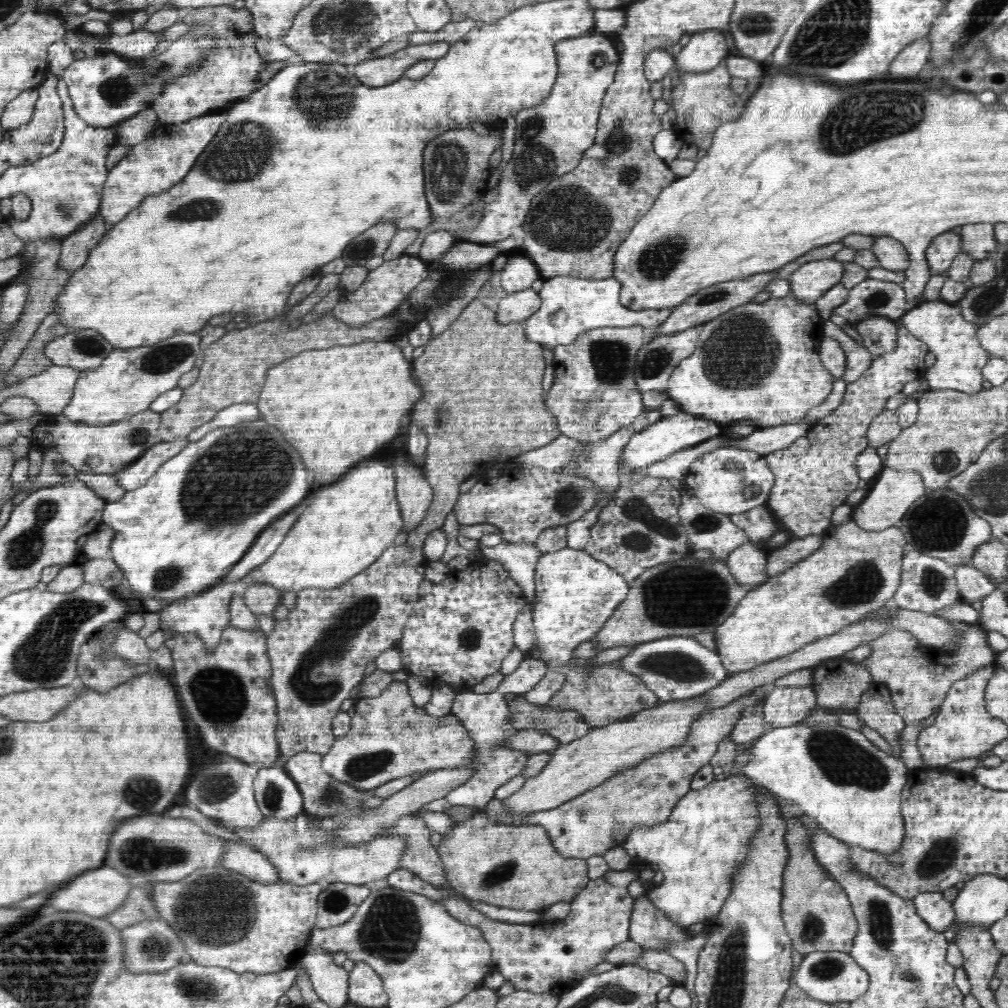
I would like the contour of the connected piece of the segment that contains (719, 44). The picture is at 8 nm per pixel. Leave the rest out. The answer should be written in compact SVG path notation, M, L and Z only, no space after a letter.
M720 32L695 33L675 58L676 70L679 74L710 72L729 54L726 38Z

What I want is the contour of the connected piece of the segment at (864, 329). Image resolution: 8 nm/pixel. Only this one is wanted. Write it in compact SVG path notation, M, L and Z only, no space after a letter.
M870 316L858 322L855 327L862 337L863 345L874 358L896 350L898 326L889 318Z

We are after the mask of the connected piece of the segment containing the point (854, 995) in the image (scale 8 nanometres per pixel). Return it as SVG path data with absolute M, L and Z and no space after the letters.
M811 952L802 957L800 965L796 967L794 982L800 991L811 996L812 999L826 1003L852 1002L867 992L869 982L868 973L849 955L849 953Z

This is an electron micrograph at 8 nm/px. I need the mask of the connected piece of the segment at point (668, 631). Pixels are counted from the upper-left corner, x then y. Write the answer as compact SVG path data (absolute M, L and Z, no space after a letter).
M692 555L647 568L629 585L626 598L593 638L597 650L637 645L664 637L714 633L751 591L750 587L736 581L724 561L699 560Z

